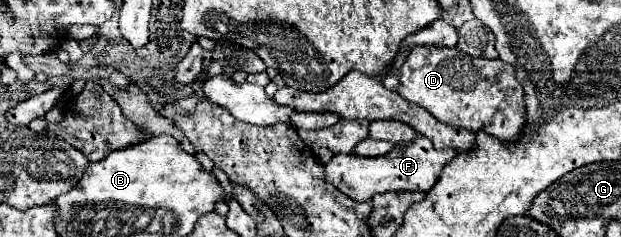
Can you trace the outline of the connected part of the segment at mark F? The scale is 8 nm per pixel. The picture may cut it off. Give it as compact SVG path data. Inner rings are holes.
M417 135L409 145L395 145L393 151L381 157L359 157L359 155L333 155L325 165L325 181L335 185L343 195L353 201L369 201L377 193L387 191L421 191L427 193L439 179L441 169L456 155L452 148L436 150L432 142Z

